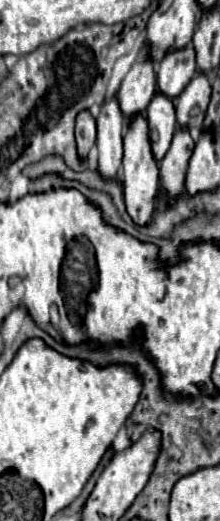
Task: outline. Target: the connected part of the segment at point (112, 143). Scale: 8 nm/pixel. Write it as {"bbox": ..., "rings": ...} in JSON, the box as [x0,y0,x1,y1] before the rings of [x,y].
{"bbox":[96,98,124,180],"rings":[[[116,98],[106,102],[96,118],[98,124],[98,172],[102,178],[114,180],[122,166],[122,136],[124,136],[124,114]]]}

